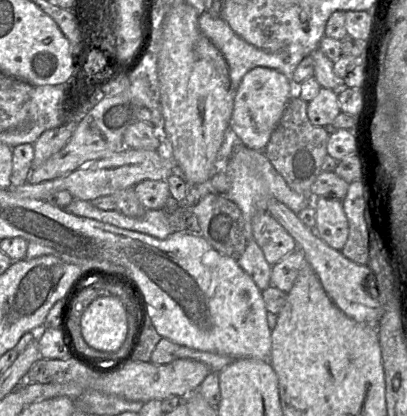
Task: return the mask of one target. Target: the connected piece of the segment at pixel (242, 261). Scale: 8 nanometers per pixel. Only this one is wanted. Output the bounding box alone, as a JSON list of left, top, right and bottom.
[237,239,272,290]

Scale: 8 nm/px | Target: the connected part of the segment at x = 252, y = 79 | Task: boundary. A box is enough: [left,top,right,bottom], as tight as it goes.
[229,67,294,151]

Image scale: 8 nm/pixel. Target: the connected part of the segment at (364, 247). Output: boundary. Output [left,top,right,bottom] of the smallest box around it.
[341,181,369,265]

